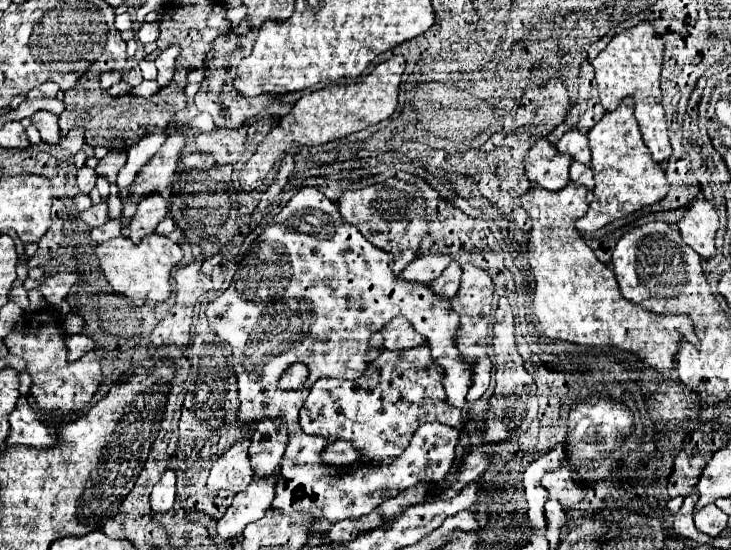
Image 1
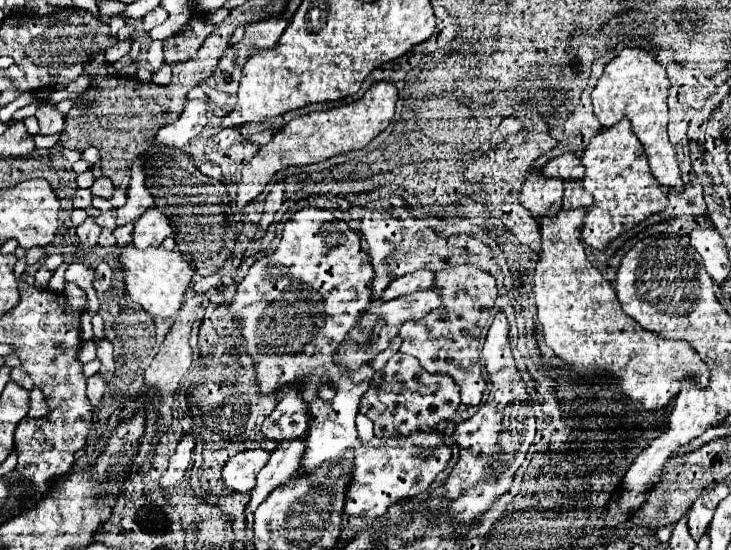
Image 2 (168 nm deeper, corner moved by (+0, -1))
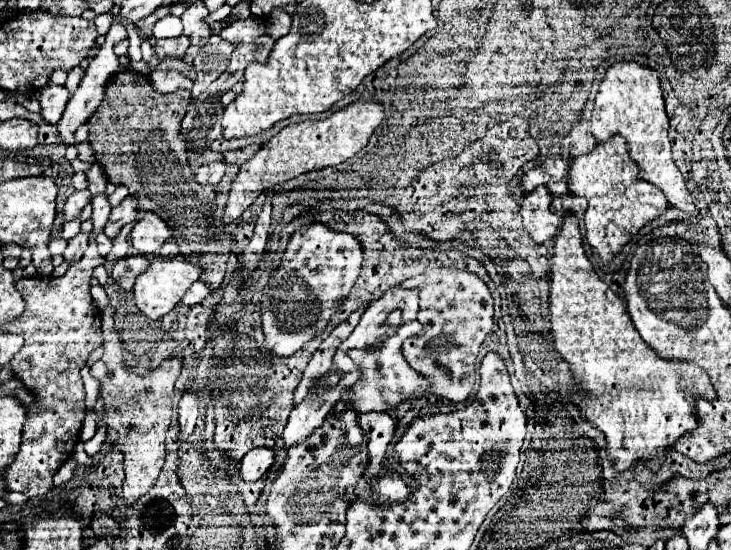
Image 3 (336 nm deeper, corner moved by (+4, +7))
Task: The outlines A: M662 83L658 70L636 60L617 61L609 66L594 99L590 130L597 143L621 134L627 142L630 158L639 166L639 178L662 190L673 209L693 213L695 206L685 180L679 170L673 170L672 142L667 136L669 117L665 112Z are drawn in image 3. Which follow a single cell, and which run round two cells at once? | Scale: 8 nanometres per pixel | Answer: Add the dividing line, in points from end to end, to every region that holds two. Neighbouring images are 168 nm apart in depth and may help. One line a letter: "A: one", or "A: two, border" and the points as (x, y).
A: one

